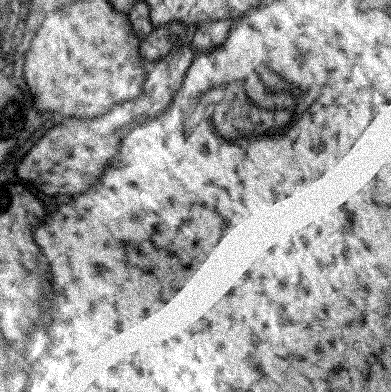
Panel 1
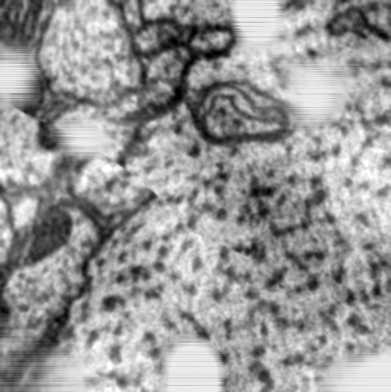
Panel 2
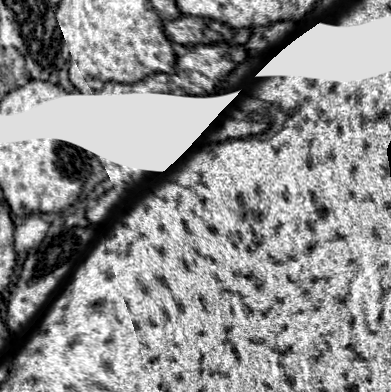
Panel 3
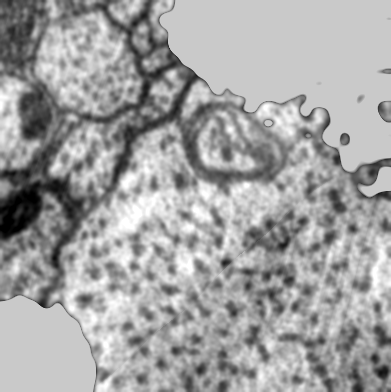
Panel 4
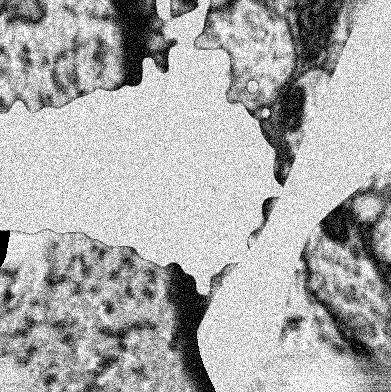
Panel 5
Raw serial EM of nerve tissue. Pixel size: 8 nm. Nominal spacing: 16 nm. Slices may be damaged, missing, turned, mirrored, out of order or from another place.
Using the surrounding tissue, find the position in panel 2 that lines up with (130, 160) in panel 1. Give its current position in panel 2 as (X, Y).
(148, 147)

